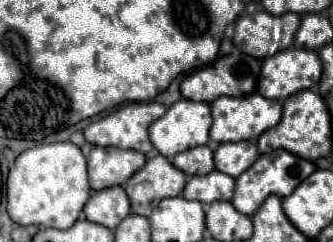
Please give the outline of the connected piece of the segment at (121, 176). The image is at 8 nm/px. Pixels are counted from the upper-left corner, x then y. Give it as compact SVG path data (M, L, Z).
M92 147L88 155L88 177L94 191L106 187L124 185L140 167L144 167L146 157L138 151Z

